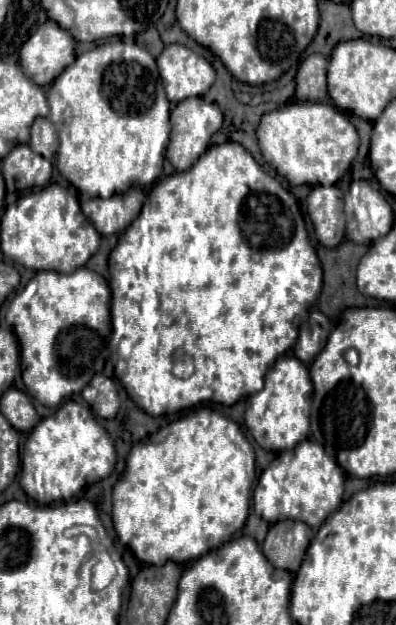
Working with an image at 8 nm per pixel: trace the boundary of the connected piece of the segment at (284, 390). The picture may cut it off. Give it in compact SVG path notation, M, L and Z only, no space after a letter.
M284 355L276 359L276 363L268 369L264 377L264 389L248 398L245 426L250 429L256 443L266 451L294 449L298 441L304 441L308 437L310 401L312 401L312 381L308 369L296 357Z

